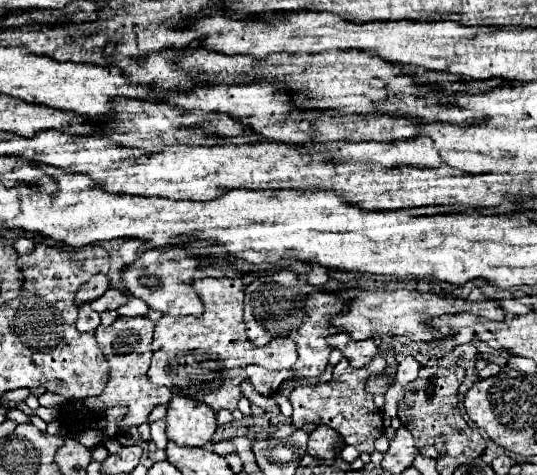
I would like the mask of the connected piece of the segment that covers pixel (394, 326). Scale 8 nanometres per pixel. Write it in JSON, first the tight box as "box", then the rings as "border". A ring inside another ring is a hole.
{"box":[333,290,507,342],"border":[[[377,290],[377,292],[361,292],[359,298],[347,302],[349,312],[333,318],[333,326],[351,334],[353,340],[365,340],[373,336],[401,336],[407,334],[413,342],[431,342],[435,340],[435,330],[427,324],[429,316],[443,316],[443,314],[461,314],[471,312],[477,316],[485,316],[489,320],[505,320],[507,312],[495,300],[463,300],[463,298],[443,298],[437,294],[419,294],[411,290]]]}

